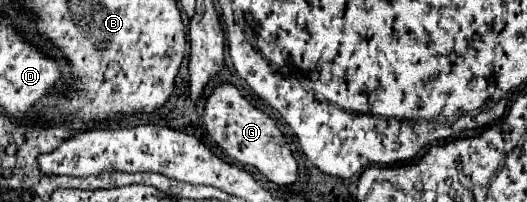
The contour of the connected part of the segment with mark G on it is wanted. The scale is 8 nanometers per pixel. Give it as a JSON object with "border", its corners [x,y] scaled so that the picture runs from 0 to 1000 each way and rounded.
{"border":[[[417,416],[402,436],[387,525],[387,624],[398,683],[455,812],[486,822],[509,891],[531,921],[562,901],[565,812],[539,693],[539,663],[528,644],[520,594],[493,535],[482,535],[448,426]]]}

